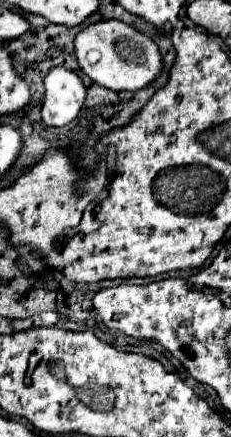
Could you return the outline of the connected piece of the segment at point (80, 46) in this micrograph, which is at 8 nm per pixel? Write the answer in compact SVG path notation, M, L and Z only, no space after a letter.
M105 20L83 28L75 36L75 52L81 70L97 84L109 90L137 92L149 86L163 72L163 56L159 46L143 32L119 20Z

